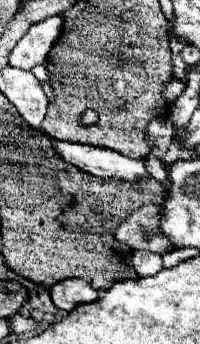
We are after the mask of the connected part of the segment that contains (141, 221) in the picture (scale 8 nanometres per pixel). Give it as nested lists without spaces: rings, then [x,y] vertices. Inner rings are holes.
[[[145,205],[143,209],[135,209],[115,231],[115,239],[129,245],[131,249],[145,249],[153,253],[169,251],[169,245],[161,241],[161,233],[157,233],[157,213],[159,205]]]

